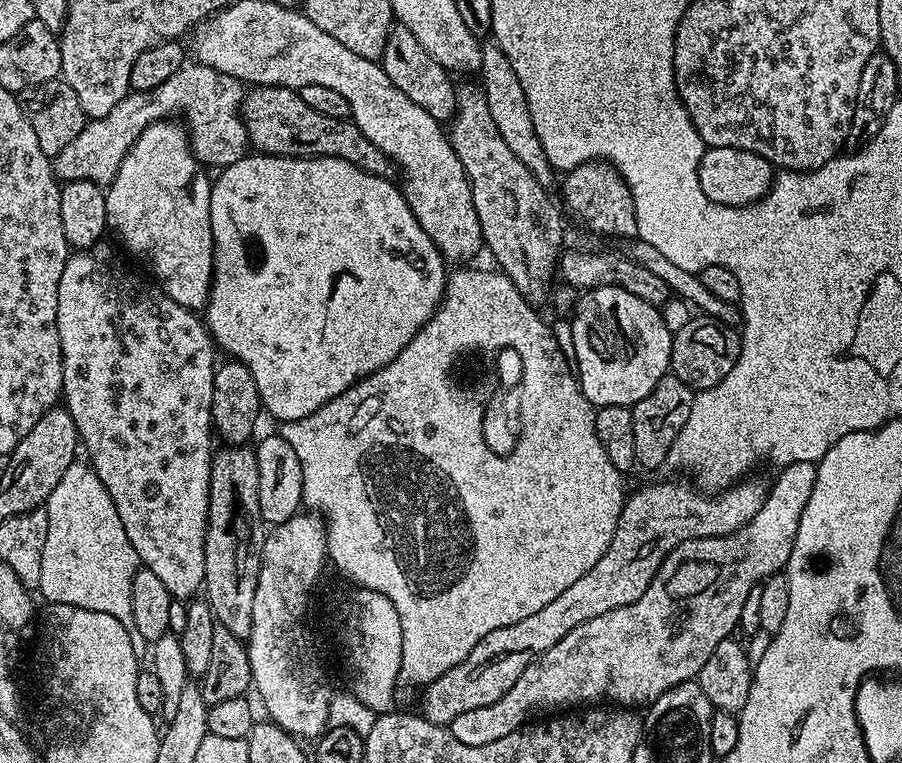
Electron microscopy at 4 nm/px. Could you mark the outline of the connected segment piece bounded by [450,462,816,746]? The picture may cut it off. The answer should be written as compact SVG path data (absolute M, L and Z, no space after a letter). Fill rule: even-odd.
M794 462L783 465L777 472L780 473L772 488L770 484L767 489L758 514L741 526L739 532L725 536L694 536L682 541L664 559L646 594L642 594L638 602L630 602L626 606L618 606L618 610L598 614L598 618L590 618L590 622L582 622L570 630L566 638L550 646L546 654L537 656L530 666L526 666L526 670L522 670L522 678L518 678L518 682L514 682L514 686L510 686L510 690L506 690L498 702L490 702L490 706L478 706L478 710L466 710L466 714L454 718L450 725L454 738L458 738L458 742L466 742L466 746L486 746L486 742L506 738L506 734L523 728L533 719L532 712L552 714L557 710L592 706L597 702L611 702L616 706L648 706L674 686L695 681L702 666L706 666L706 658L714 654L714 646L729 639L737 631L743 606L750 594L757 591L758 585L765 578L788 567L803 511L816 485L816 464Z

